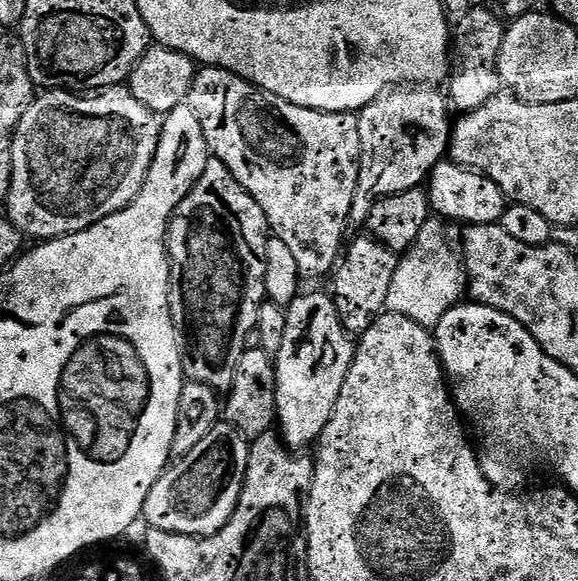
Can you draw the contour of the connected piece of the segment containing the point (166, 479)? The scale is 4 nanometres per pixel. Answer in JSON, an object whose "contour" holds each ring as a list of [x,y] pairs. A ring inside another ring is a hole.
{"contour":[[[218,423],[188,455],[176,458],[151,487],[143,521],[149,529],[188,537],[210,537],[224,527],[235,507],[247,475],[250,442],[228,423]]]}

